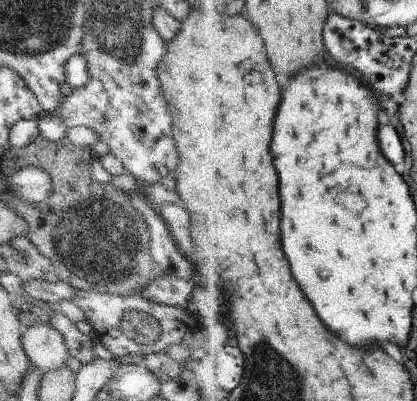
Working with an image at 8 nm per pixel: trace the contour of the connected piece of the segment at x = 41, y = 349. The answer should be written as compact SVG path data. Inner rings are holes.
M36 324L25 327L21 341L25 355L34 367L43 372L55 371L67 366L69 350L64 343L64 337L53 329L51 324Z

